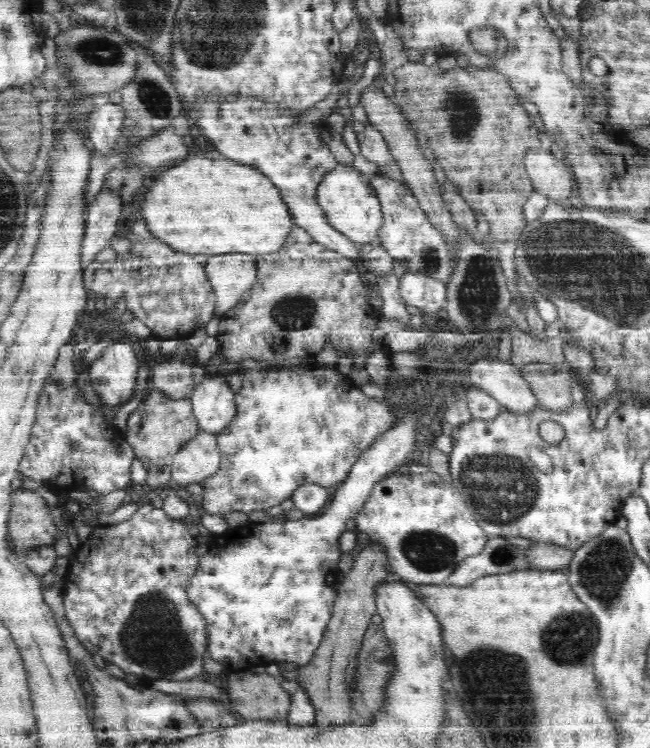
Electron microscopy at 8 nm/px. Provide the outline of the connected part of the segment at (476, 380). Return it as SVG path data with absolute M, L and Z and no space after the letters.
M478 358L471 364L468 379L473 387L483 389L509 411L522 414L538 406L520 367L509 361Z

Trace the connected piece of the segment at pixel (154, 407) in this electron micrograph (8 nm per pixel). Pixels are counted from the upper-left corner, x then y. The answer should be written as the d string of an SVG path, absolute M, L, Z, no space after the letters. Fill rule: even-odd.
M152 389L147 394L148 398L144 403L144 412L141 414L140 424L129 428L123 436L125 441L134 449L138 460L145 464L149 474L145 480L146 488L160 490L165 484L171 481L171 462L179 448L194 436L198 436L200 428L193 414L192 402L190 399L171 400L162 392Z

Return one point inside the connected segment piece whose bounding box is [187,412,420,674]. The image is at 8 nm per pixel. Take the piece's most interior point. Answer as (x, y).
(266, 597)

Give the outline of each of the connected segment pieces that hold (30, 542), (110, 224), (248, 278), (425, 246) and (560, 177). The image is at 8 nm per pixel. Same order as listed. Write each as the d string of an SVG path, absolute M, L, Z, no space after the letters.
M22 487L14 488L11 496L13 506L8 530L15 553L22 556L34 547L54 545L58 527L52 517L53 509L48 507L44 498L38 492Z
M106 187L93 198L87 210L86 232L82 238L82 252L80 252L82 270L95 260L98 252L110 246L109 241L117 233L123 207L122 197Z
M246 253L209 256L205 273L216 297L216 315L222 316L252 288L257 278L257 259L257 255Z
M379 174L369 179L383 212L383 225L379 230L378 243L392 258L403 260L407 272L418 272L424 276L448 282L448 278L456 268L456 259L450 253L442 231L430 223L428 215L420 207L418 199L407 184Z
M540 148L526 152L524 160L533 190L544 193L551 202L565 204L576 182L570 178L562 155L556 150L550 152Z

